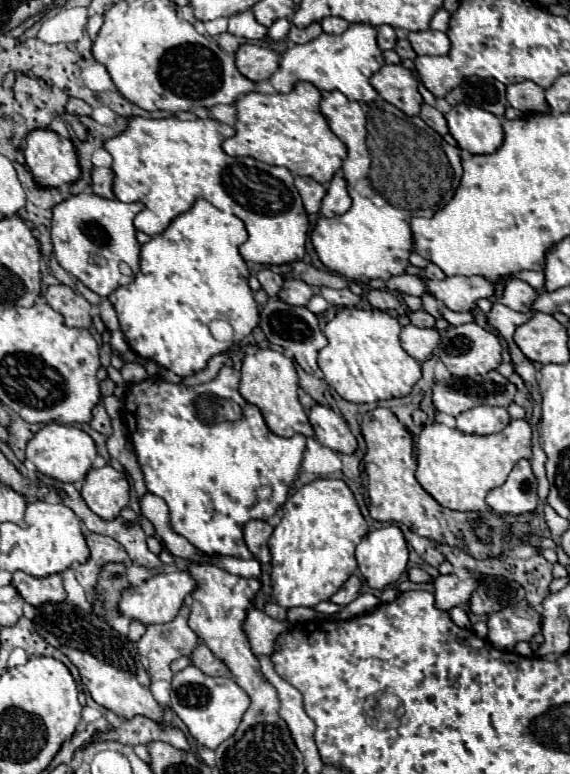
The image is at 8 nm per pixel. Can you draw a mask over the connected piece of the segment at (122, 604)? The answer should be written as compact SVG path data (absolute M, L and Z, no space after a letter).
M173 571L173 573L159 573L147 579L139 587L127 587L121 593L119 599L119 613L125 615L131 621L139 621L143 625L153 623L169 623L177 615L185 595L189 595L195 589L195 581L185 571Z

